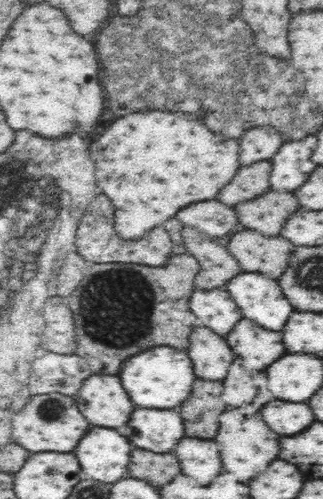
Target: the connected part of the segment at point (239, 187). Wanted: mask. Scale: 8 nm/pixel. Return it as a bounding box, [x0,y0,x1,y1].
[218,161,270,205]

